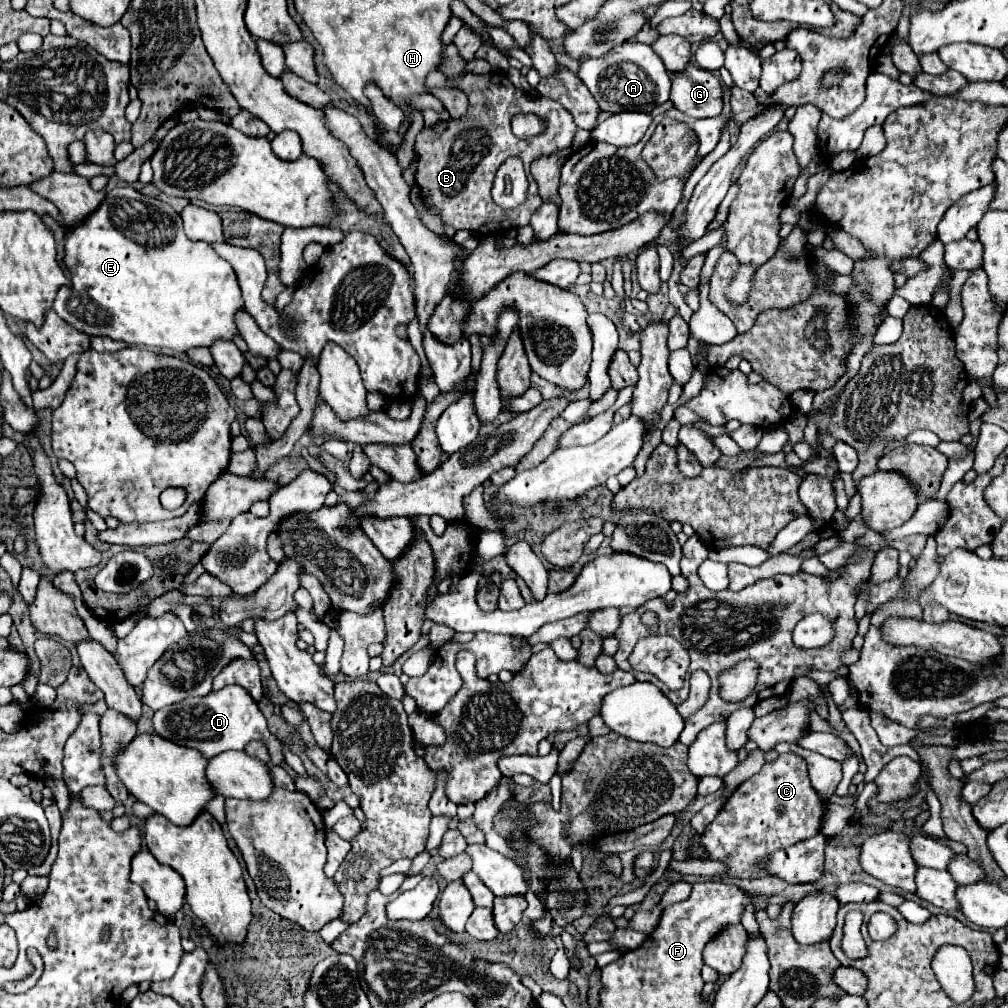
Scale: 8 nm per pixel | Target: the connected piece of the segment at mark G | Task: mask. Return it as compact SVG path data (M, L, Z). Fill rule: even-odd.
M687 64L683 72L671 74L671 102L677 110L691 118L709 118L721 114L719 80L695 64Z

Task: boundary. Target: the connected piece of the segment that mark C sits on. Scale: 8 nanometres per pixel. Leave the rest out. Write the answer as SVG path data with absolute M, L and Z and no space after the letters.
M787 752L779 754L773 762L765 762L755 776L731 794L717 818L699 834L699 846L705 850L705 856L727 866L725 876L729 878L765 878L771 876L765 870L769 856L803 838L815 836L821 830L823 816L825 800L811 786L805 758Z

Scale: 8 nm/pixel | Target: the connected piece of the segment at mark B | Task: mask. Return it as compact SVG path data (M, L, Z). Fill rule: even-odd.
M489 72L483 76L465 74L455 80L449 78L447 86L457 86L467 92L469 110L459 120L453 120L441 136L435 136L431 128L423 128L417 136L417 154L421 158L417 166L417 184L423 190L425 204L439 212L443 224L475 234L499 234L529 224L531 214L541 206L541 196L529 190L527 208L503 210L491 200L489 194L493 176L509 156L523 158L523 164L529 170L529 164L537 156L571 146L577 124L559 102L547 98L527 100L527 92L515 88L503 72ZM519 112L535 112L547 124L547 128L537 136L525 140L517 138L511 132L511 118Z

